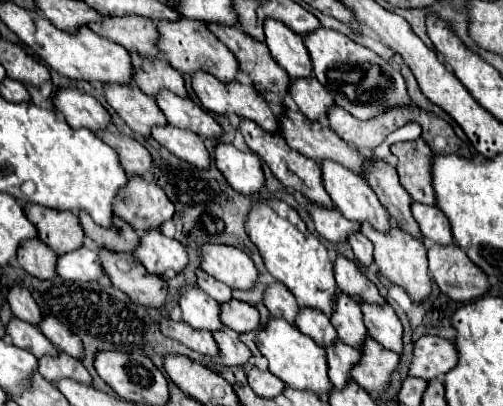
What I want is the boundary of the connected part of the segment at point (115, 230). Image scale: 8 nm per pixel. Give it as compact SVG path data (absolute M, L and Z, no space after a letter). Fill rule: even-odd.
M86 211L78 213L78 219L82 223L82 229L86 233L86 237L90 237L98 247L106 247L110 251L118 251L118 253L132 253L132 249L136 249L140 235L126 225L126 221L122 221L120 217L112 219L112 227L100 227L96 225Z

